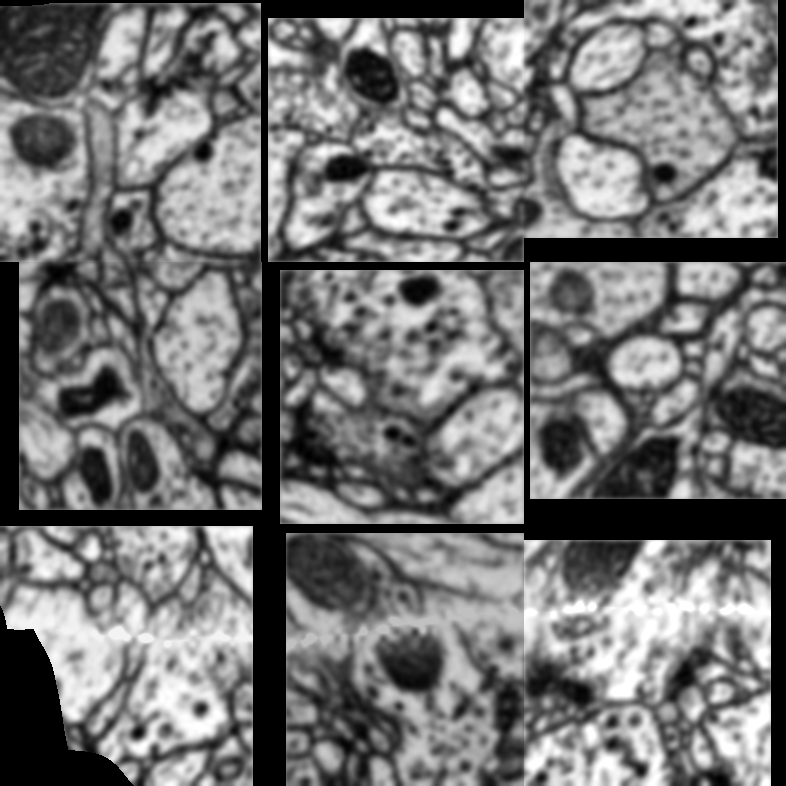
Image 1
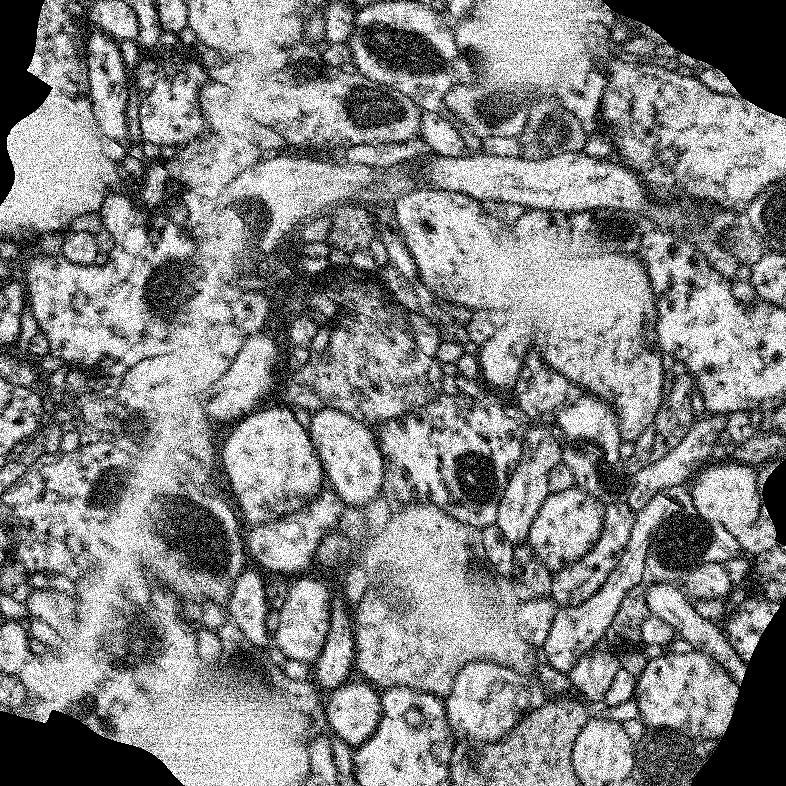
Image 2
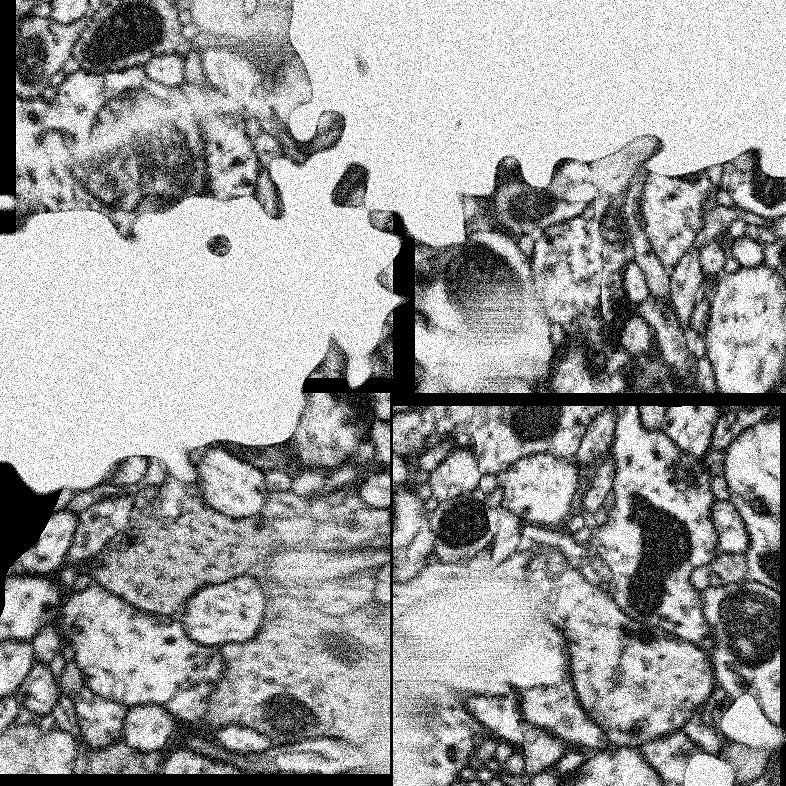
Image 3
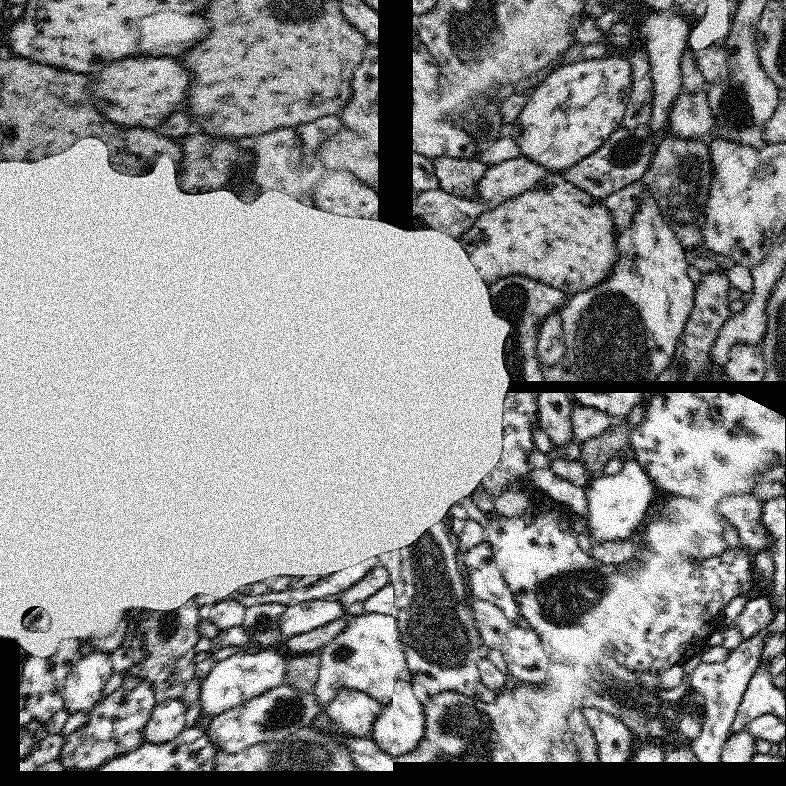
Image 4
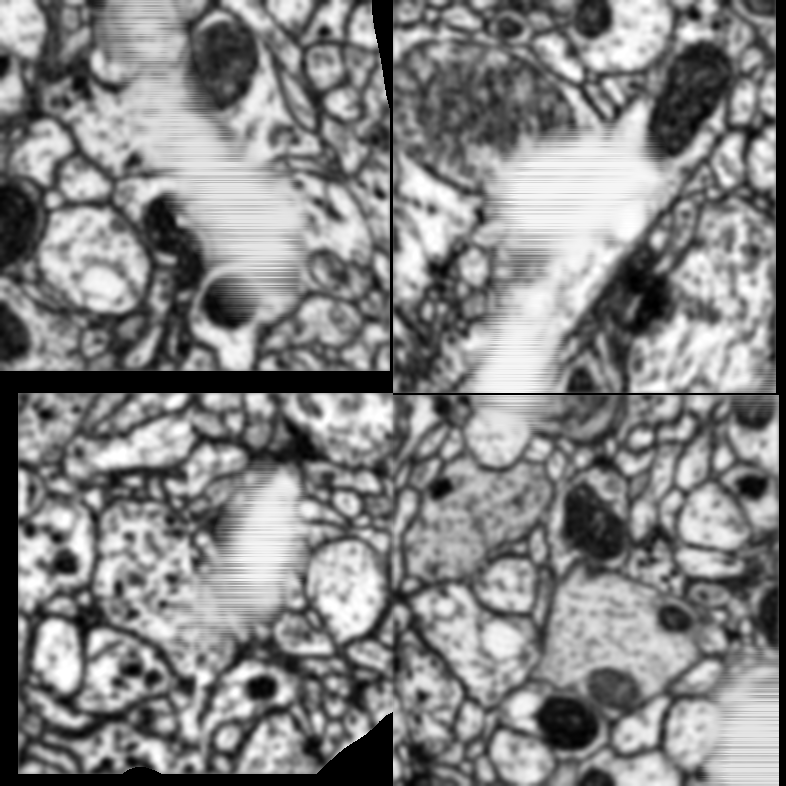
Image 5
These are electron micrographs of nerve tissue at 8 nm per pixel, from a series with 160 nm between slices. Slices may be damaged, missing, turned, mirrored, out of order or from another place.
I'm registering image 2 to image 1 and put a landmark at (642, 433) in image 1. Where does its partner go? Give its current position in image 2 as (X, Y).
(246, 586)

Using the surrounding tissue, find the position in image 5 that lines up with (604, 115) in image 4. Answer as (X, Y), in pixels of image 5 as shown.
(132, 257)

